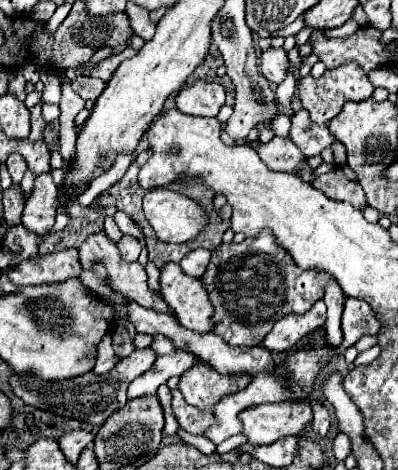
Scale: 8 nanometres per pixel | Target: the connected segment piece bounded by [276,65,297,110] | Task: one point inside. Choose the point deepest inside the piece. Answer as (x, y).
(287, 89)

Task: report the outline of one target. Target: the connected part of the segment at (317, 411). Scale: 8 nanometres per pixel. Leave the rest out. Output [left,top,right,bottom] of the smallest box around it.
[312,403,330,437]

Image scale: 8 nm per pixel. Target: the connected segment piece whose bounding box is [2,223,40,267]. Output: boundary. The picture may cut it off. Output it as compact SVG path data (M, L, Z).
M22 223L18 225L10 225L6 235L4 235L4 247L8 247L10 251L18 251L18 259L10 263L10 267L14 267L16 263L24 261L24 259L34 259L36 257L36 251L38 251L38 243L40 243L40 237L38 235L32 235L32 231L28 231Z

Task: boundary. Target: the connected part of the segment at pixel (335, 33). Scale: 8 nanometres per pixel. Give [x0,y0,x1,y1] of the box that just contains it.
[324,19,359,38]

